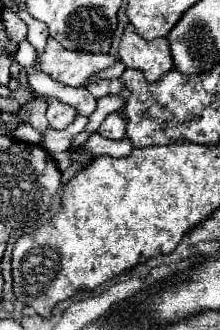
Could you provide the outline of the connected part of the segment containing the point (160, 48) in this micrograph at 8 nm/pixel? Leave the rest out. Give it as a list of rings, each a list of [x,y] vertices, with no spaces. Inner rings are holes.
[[[129,24],[121,36],[119,58],[127,68],[143,70],[147,82],[157,82],[173,68],[167,38],[145,40],[135,32],[133,24]]]

